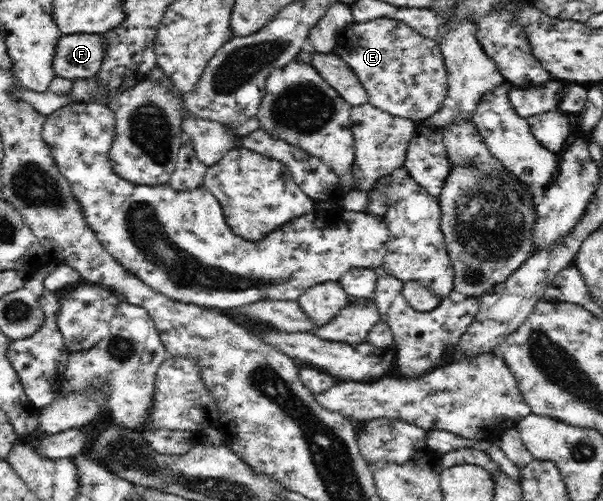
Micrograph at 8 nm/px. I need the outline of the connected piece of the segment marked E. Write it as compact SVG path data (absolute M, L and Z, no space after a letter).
M385 17L353 22L337 35L332 52L358 76L373 106L415 121L426 120L441 109L448 82L439 45L403 21Z

